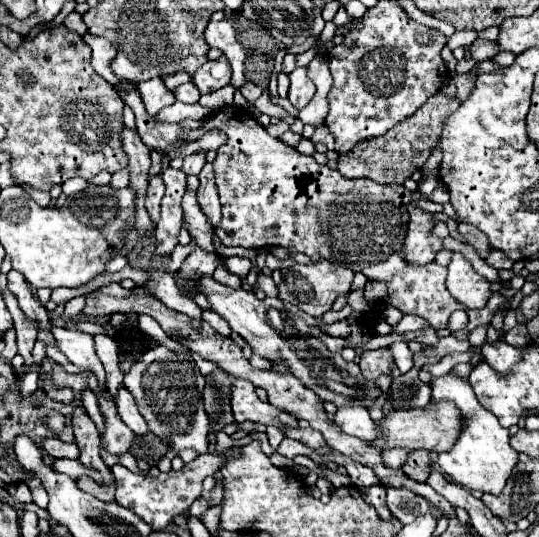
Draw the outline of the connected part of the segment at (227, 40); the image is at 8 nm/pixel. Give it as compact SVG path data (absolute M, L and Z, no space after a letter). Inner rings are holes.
M211 20L205 28L205 40L211 48L219 48L229 58L231 68L233 68L231 86L235 86L235 90L239 90L245 84L245 76L243 76L245 50L237 42L237 34L235 34L233 24L229 20L221 20L221 22Z

